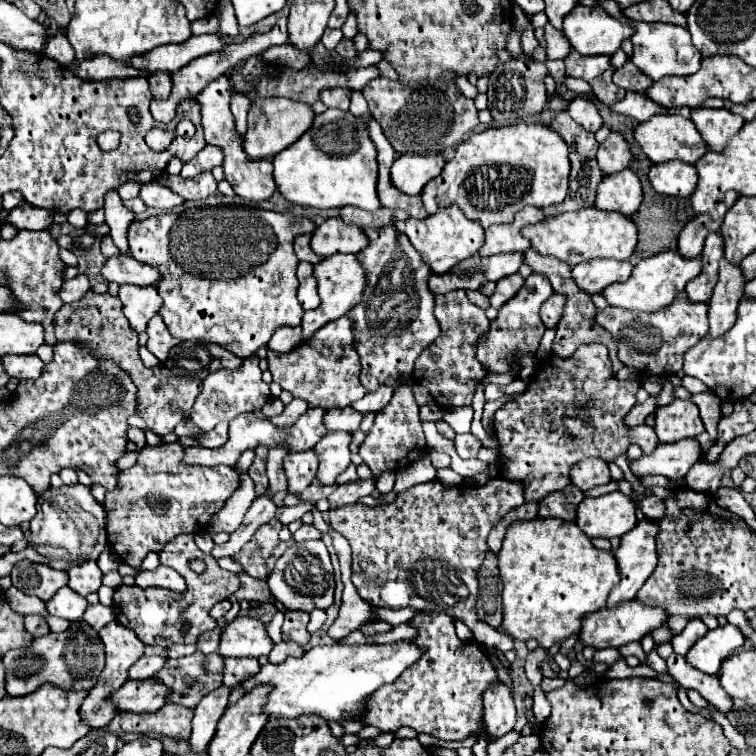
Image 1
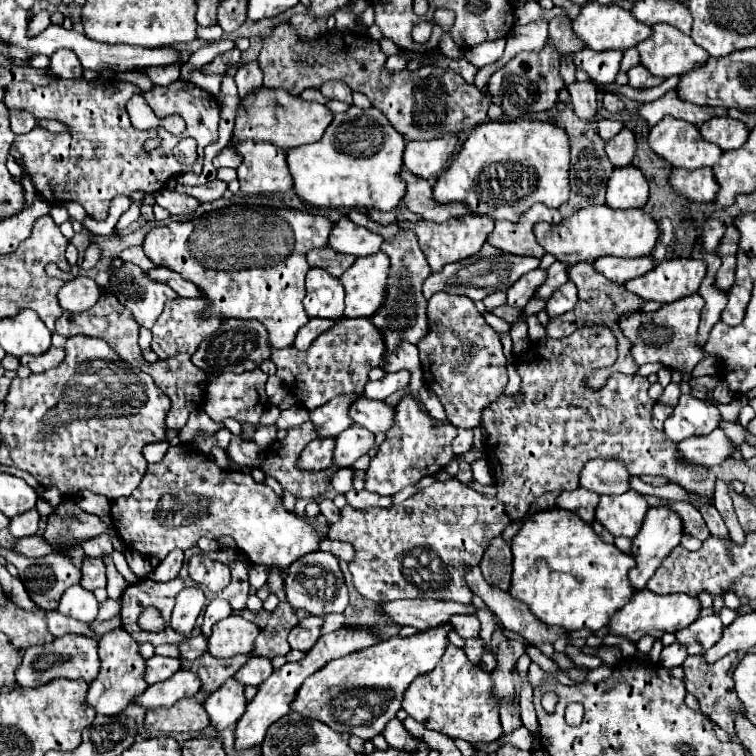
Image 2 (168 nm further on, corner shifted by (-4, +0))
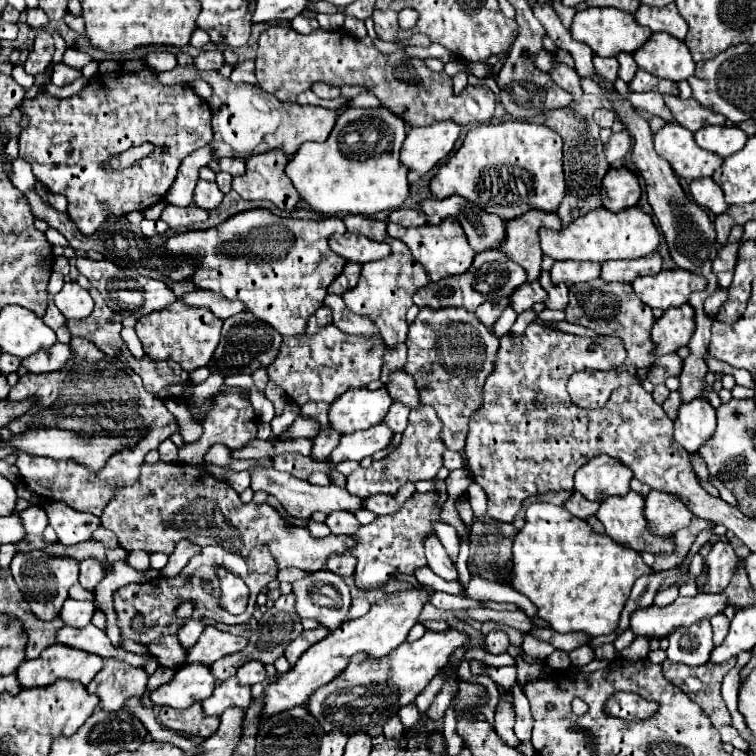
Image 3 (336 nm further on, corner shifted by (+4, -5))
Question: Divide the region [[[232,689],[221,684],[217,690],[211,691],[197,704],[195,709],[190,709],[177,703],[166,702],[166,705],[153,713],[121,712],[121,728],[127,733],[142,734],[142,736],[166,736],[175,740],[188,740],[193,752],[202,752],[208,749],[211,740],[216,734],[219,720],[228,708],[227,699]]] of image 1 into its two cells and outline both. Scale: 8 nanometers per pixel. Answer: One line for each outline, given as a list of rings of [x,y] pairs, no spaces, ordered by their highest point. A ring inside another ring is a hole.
[[[221,684],[221,687],[207,694],[195,707],[192,733],[188,740],[193,752],[202,752],[208,749],[216,734],[219,720],[228,708],[227,699],[229,699],[231,691],[230,687]]]
[[[166,702],[166,705],[153,713],[121,712],[121,728],[127,733],[142,736],[166,736],[175,740],[189,740],[192,733],[194,710]]]

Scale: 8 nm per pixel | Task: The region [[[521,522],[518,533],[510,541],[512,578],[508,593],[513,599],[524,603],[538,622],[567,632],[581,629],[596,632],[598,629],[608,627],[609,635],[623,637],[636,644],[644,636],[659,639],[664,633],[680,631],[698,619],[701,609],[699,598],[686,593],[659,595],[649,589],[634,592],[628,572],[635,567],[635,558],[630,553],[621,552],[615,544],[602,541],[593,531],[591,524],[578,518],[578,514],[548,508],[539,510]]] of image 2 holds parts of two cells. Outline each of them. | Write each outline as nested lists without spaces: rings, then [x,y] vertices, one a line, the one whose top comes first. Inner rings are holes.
[[[548,508],[547,510],[539,510],[538,512],[530,515],[525,521],[521,521],[520,529],[517,534],[510,541],[510,547],[512,551],[512,578],[510,581],[509,594],[513,599],[518,602],[524,603],[526,608],[529,608],[534,618],[538,619],[538,622],[544,623],[544,625],[550,628],[558,628],[567,632],[575,632],[581,629],[590,629],[592,632],[596,632],[598,629],[606,627],[609,616],[614,611],[618,611],[618,608],[625,606],[633,596],[633,586],[629,582],[628,572],[635,567],[635,558],[630,553],[621,552],[615,544],[606,543],[602,541],[598,535],[593,531],[593,527],[589,522],[583,521],[578,518],[578,514],[572,511],[561,510],[558,508]]]
[[[643,589],[633,592],[628,603],[609,616],[606,627],[609,629],[609,635],[623,637],[636,644],[647,635],[659,639],[664,633],[680,631],[681,628],[687,627],[698,619],[700,609],[699,598],[691,597],[686,593],[659,595],[649,589]]]

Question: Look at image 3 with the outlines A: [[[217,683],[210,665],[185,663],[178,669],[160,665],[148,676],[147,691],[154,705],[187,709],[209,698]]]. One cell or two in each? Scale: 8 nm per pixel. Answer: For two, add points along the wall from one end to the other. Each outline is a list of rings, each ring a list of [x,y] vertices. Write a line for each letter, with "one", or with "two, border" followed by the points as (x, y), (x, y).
A: two, border (176, 669), (173, 677), (167, 683), (149, 693)

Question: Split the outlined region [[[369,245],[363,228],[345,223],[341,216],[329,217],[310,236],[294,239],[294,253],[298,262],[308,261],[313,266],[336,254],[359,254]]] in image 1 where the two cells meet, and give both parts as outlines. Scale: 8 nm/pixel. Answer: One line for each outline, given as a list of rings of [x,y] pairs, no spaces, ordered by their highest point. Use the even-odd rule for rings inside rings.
[[[341,216],[329,217],[310,235],[310,245],[325,260],[336,254],[359,254],[369,245],[369,238],[363,228],[345,223]]]
[[[308,234],[299,235],[294,239],[294,253],[298,262],[308,261],[313,266],[324,261],[319,255],[315,254],[310,245],[310,236]]]

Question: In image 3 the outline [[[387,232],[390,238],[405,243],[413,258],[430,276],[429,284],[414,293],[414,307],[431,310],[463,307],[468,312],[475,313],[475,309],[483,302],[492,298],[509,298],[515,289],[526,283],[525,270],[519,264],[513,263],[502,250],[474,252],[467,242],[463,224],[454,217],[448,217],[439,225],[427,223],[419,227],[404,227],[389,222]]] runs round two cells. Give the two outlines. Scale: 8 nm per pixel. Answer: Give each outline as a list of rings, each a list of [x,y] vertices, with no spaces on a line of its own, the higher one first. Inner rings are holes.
[[[448,217],[439,225],[427,223],[419,227],[404,227],[389,222],[387,232],[389,232],[390,238],[396,238],[405,243],[410,254],[417,260],[418,264],[425,268],[430,276],[430,281],[433,282],[440,282],[446,276],[465,274],[469,271],[475,257],[476,252],[471,249],[469,242],[467,242],[463,224],[454,217]]]
[[[492,249],[475,253],[475,257],[468,272],[456,276],[446,276],[440,282],[429,281],[425,287],[419,288],[413,295],[414,307],[429,308],[439,310],[449,307],[463,307],[468,312],[475,309],[492,298],[509,298],[515,289],[526,283],[526,273],[521,266],[513,263],[502,252],[502,250]]]

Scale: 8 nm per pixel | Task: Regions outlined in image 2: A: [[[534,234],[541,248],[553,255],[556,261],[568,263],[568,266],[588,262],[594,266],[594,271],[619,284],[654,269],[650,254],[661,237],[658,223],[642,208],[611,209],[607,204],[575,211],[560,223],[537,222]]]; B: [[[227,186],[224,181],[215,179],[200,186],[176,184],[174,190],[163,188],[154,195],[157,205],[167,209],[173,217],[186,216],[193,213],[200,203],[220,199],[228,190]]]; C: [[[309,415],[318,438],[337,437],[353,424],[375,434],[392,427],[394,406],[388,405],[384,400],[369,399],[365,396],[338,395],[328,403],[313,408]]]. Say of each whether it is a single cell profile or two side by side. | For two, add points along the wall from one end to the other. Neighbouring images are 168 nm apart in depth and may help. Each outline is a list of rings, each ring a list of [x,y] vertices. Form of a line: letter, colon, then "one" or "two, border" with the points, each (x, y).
A: two, border (649, 256), (641, 255), (623, 258), (604, 255), (597, 257), (592, 263)
B: two, border (174, 190), (190, 194), (200, 202)
C: two, border (357, 397), (347, 410), (349, 418), (354, 423)

